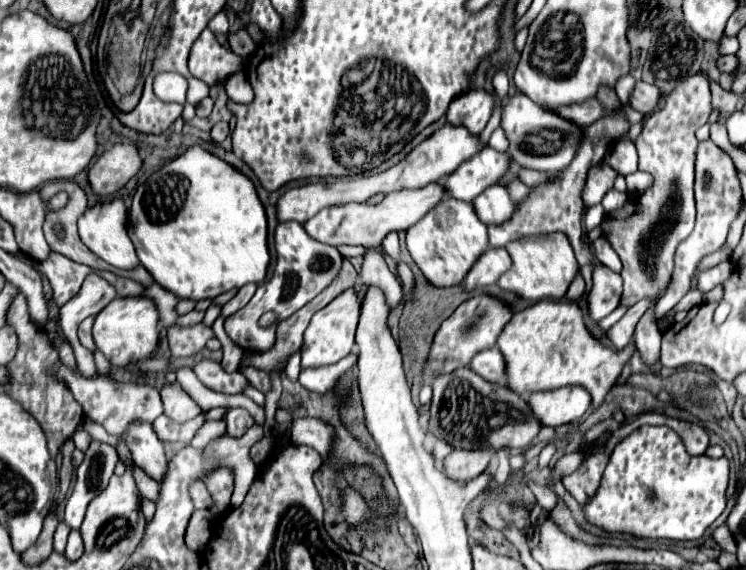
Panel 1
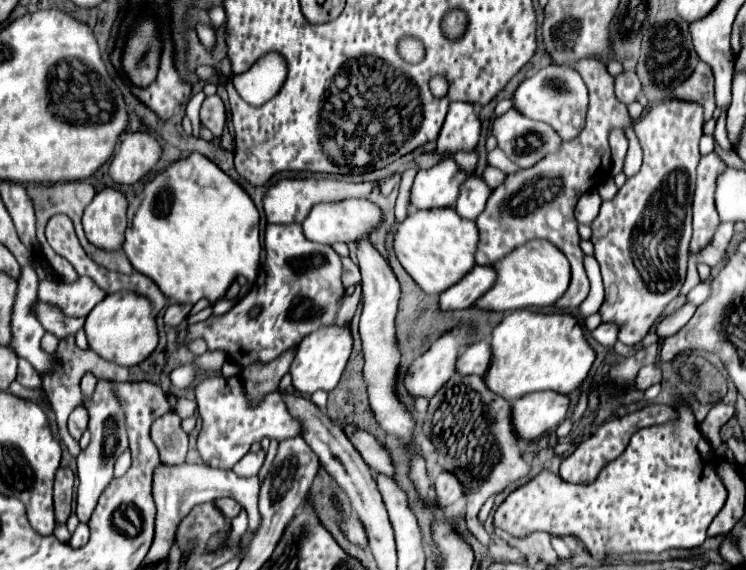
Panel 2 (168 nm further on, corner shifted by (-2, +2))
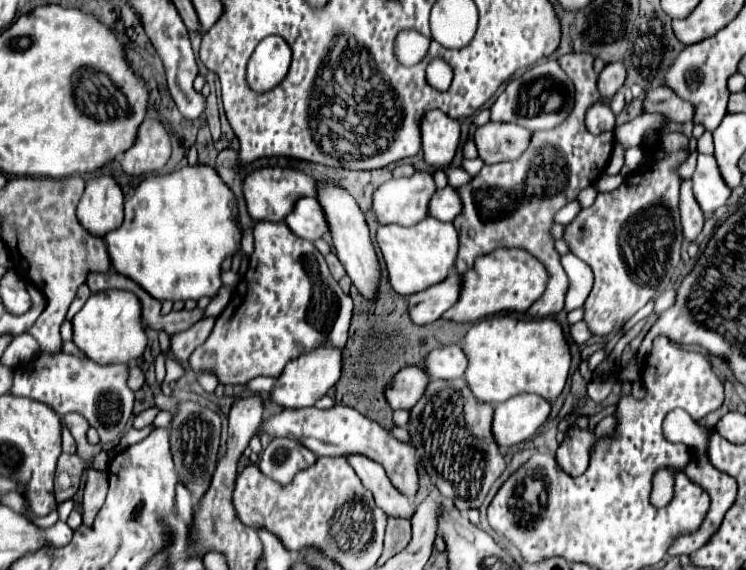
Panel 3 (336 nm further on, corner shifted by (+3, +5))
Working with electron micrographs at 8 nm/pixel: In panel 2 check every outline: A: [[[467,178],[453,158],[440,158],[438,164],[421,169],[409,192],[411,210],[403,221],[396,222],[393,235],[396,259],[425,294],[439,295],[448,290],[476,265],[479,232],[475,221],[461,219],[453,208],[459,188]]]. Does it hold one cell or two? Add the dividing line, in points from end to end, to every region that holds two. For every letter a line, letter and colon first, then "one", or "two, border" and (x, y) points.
A: two, border (452, 207), (431, 209), (411, 209)

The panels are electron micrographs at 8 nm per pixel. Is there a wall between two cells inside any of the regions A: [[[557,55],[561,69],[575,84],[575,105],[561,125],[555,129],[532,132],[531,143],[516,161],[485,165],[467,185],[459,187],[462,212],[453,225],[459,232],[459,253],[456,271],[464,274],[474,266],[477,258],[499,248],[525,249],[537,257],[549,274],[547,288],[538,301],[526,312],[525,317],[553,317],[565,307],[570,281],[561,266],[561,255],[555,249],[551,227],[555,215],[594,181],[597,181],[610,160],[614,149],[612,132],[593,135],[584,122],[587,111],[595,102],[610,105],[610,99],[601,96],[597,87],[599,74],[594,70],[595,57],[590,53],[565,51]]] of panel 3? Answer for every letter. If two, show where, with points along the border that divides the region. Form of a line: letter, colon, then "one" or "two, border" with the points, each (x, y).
A: one

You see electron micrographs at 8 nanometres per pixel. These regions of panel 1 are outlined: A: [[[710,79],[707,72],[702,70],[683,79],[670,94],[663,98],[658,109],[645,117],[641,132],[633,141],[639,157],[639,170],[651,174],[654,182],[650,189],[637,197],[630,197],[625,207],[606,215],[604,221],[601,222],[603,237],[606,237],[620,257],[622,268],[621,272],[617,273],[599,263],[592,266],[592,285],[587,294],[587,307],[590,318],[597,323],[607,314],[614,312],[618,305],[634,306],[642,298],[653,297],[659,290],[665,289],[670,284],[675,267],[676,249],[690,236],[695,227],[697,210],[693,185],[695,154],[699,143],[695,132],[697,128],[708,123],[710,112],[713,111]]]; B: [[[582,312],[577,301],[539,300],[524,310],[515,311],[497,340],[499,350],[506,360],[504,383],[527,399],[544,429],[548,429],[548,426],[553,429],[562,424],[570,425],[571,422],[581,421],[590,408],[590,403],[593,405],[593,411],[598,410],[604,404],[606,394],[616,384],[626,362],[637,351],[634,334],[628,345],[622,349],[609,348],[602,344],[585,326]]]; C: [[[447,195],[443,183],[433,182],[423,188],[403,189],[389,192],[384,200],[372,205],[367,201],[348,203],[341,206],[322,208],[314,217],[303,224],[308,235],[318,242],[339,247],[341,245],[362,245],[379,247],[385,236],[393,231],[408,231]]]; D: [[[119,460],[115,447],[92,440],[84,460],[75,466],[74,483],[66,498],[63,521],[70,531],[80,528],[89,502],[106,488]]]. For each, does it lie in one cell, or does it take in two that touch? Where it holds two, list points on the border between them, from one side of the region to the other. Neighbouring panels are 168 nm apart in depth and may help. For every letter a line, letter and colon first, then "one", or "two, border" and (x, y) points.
A: two, border (619, 273), (622, 281), (619, 304)
B: two, border (526, 398), (531, 393), (537, 391), (577, 384), (583, 385), (589, 391), (592, 402)
C: one
D: one

